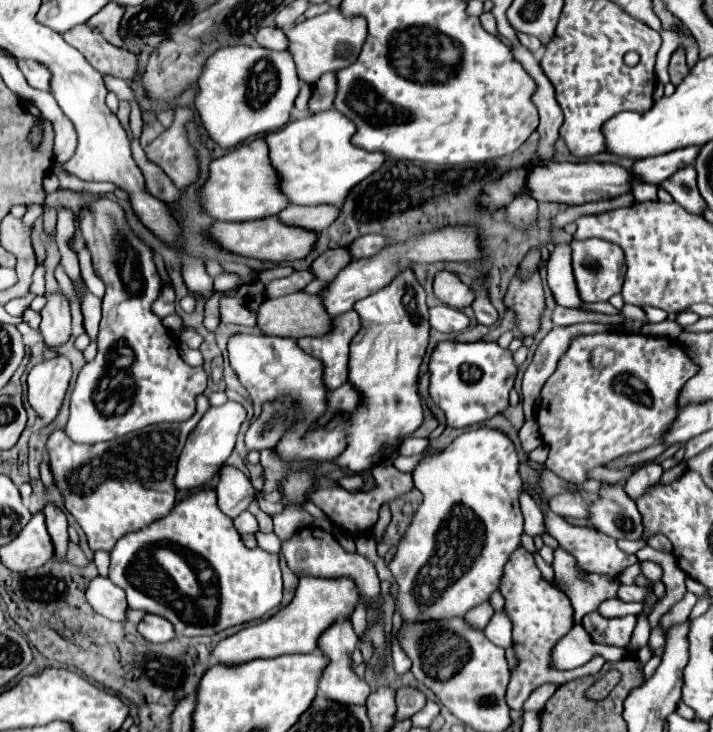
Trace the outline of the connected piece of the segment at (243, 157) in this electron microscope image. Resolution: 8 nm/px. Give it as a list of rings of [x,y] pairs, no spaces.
[[[261,138],[251,144],[243,144],[233,152],[213,160],[209,164],[209,176],[199,190],[199,204],[203,212],[221,222],[245,222],[279,214],[289,206],[287,198],[279,192],[279,180],[269,164],[267,146]]]

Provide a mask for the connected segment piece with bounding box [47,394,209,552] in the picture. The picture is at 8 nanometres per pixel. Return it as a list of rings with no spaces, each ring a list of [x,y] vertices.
[[[199,394],[197,412],[189,420],[153,424],[113,442],[101,442],[95,446],[75,444],[63,430],[55,430],[49,436],[47,450],[55,486],[63,494],[65,508],[81,526],[93,550],[111,552],[123,534],[145,528],[147,522],[169,514],[177,496],[173,478],[177,474],[179,454],[189,430],[197,426],[207,408],[207,396]]]

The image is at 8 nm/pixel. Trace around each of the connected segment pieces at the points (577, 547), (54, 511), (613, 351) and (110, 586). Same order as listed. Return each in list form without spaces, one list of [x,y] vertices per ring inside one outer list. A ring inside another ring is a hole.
[[[547,512],[545,520],[547,520],[549,534],[555,536],[555,540],[559,542],[559,546],[563,550],[569,550],[569,554],[575,556],[577,564],[585,572],[595,572],[595,574],[603,574],[603,576],[609,576],[609,578],[617,578],[627,566],[631,566],[631,562],[635,562],[635,556],[623,552],[617,546],[617,540],[613,540],[613,538],[597,532],[595,528],[589,528],[589,526],[573,526],[565,518],[561,518],[561,516],[553,514],[553,512]]]
[[[49,502],[43,512],[45,512],[45,518],[47,518],[45,522],[47,522],[49,536],[53,538],[53,544],[57,546],[55,558],[61,558],[67,552],[67,542],[69,542],[69,536],[67,536],[67,516],[53,502]]]
[[[609,332],[579,336],[563,354],[557,372],[545,382],[541,390],[541,406],[537,408],[537,424],[541,424],[541,438],[549,448],[545,466],[567,482],[585,482],[587,472],[603,462],[619,458],[627,452],[643,450],[657,444],[669,422],[677,416],[679,390],[697,372],[691,358],[667,338]]]
[[[95,576],[85,588],[85,598],[97,614],[115,622],[125,622],[125,592],[119,586],[115,586],[109,578]]]

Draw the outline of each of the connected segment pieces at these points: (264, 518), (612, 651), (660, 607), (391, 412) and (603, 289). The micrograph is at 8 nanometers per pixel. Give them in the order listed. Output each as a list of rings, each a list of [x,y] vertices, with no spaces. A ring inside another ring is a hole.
[[[257,500],[251,502],[251,512],[253,512],[253,516],[257,518],[259,530],[261,530],[261,532],[271,532],[271,530],[273,530],[273,520],[271,520],[271,516],[267,516],[267,514],[259,508]]]
[[[575,624],[573,630],[555,644],[551,652],[551,664],[557,670],[573,670],[577,666],[583,666],[597,654],[605,654],[607,662],[619,662],[621,658],[627,656],[627,650],[617,646],[597,644],[581,624]]]
[[[649,544],[643,546],[635,556],[637,556],[641,562],[643,562],[643,560],[659,562],[661,568],[663,568],[663,584],[665,584],[665,588],[667,588],[667,594],[665,594],[663,600],[659,600],[659,602],[655,604],[653,612],[649,614],[649,624],[651,624],[651,628],[655,628],[655,626],[659,624],[661,616],[663,616],[671,606],[675,606],[675,604],[681,600],[681,596],[685,594],[685,580],[687,580],[687,574],[679,568],[677,558],[675,558],[673,554],[665,554],[665,552],[661,552],[661,550],[655,550],[655,548],[651,548]]]
[[[405,268],[401,270],[389,286],[381,288],[379,292],[361,298],[355,302],[355,312],[361,318],[361,328],[357,336],[351,340],[351,360],[349,360],[349,382],[365,396],[363,406],[357,406],[351,414],[349,420],[345,422],[345,432],[347,432],[347,448],[345,452],[335,460],[339,466],[345,466],[353,472],[369,470],[377,462],[377,452],[383,444],[397,444],[401,442],[409,432],[417,430],[423,420],[423,406],[417,394],[417,374],[419,366],[427,348],[429,340],[429,314],[427,314],[427,304],[425,304],[425,290],[417,282],[413,270]]]
[[[589,238],[589,240],[573,240],[571,248],[573,248],[573,274],[581,300],[605,302],[613,294],[621,292],[625,278],[625,256],[623,250],[617,248],[617,244],[599,238]]]

